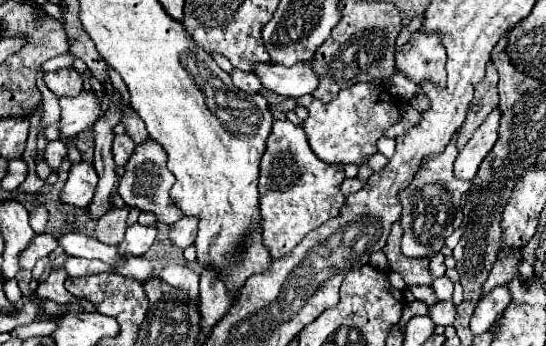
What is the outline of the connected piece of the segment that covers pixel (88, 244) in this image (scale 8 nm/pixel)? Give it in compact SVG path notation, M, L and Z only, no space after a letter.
M67 233L65 237L59 239L59 245L65 249L67 255L71 257L85 257L85 259L101 259L115 267L119 263L119 253L117 247L109 247L93 237L81 233Z

